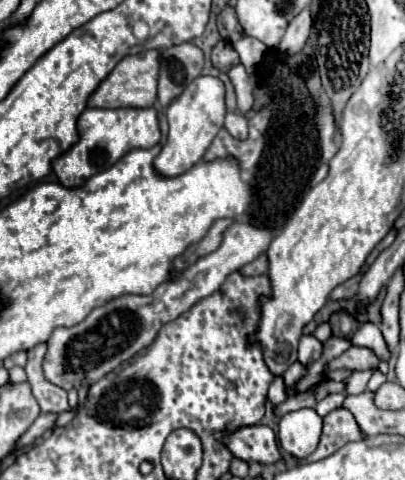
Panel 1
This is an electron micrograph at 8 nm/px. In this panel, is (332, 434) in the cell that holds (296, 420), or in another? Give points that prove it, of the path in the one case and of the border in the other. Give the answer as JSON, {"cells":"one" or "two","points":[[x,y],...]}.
{"cells":"two","points":[[300,460],[309,457],[319,446],[324,418]]}

